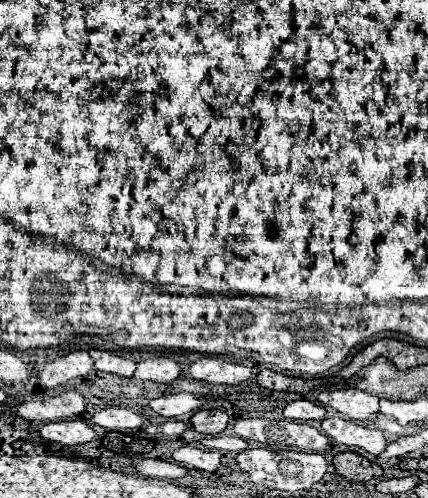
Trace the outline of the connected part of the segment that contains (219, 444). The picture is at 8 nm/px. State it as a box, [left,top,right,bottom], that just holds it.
[200,436,248,452]

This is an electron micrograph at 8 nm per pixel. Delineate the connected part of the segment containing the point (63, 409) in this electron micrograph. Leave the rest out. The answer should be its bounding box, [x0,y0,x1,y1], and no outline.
[18,391,86,423]

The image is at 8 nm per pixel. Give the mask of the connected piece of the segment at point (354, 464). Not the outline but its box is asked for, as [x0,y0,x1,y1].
[332,453,382,481]

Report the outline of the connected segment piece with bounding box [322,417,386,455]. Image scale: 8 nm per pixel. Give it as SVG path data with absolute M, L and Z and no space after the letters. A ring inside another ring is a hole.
M326 417L322 421L322 433L332 437L336 443L354 445L372 455L380 455L386 449L386 441L380 431L356 425L354 421L346 421L340 417Z

